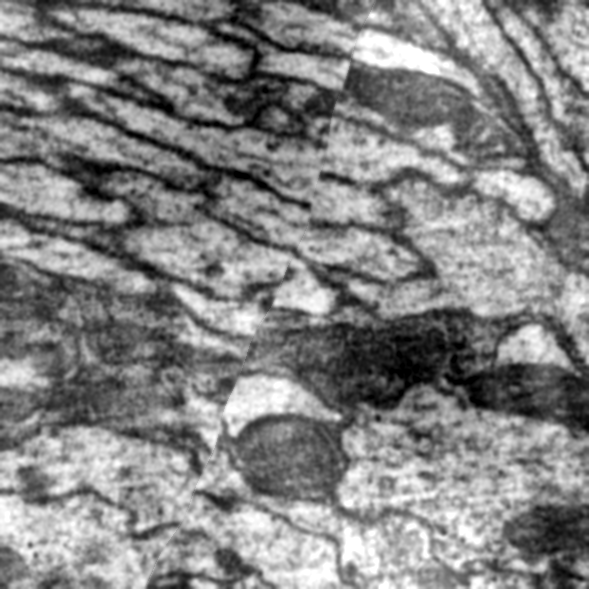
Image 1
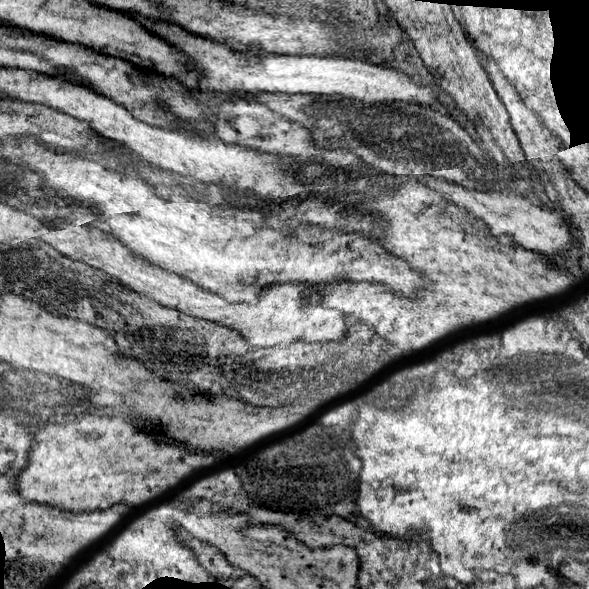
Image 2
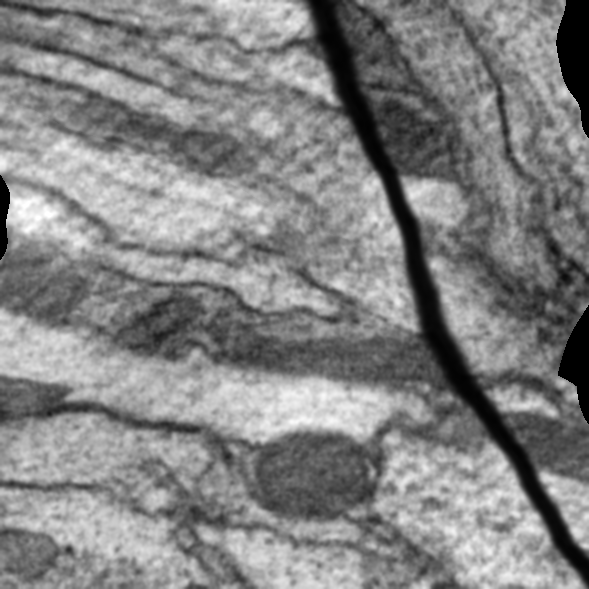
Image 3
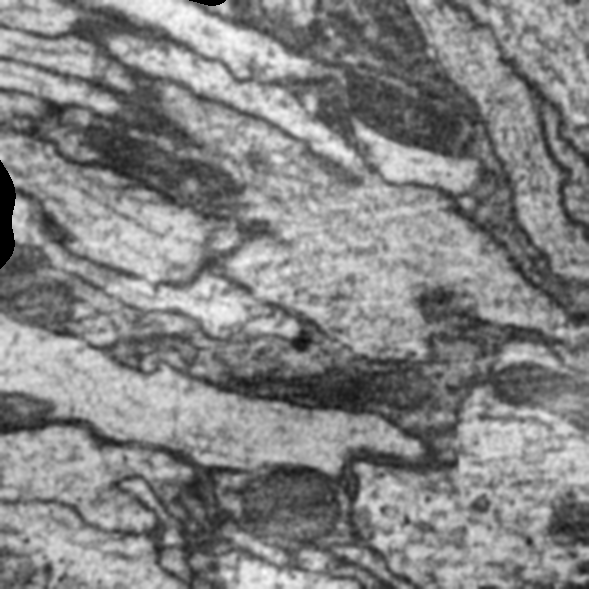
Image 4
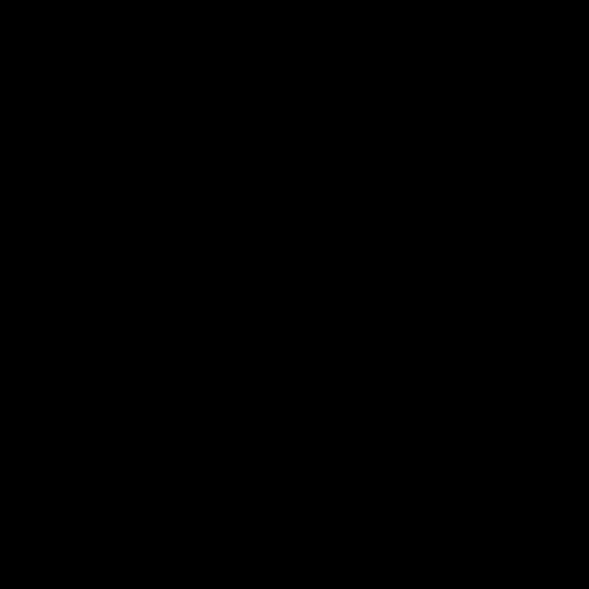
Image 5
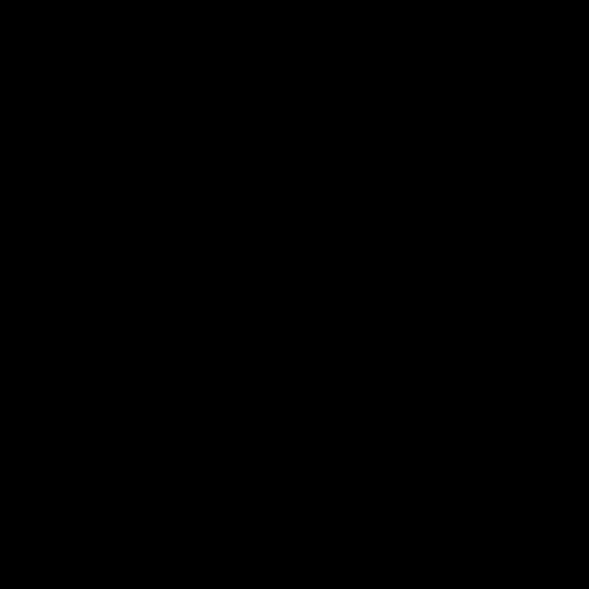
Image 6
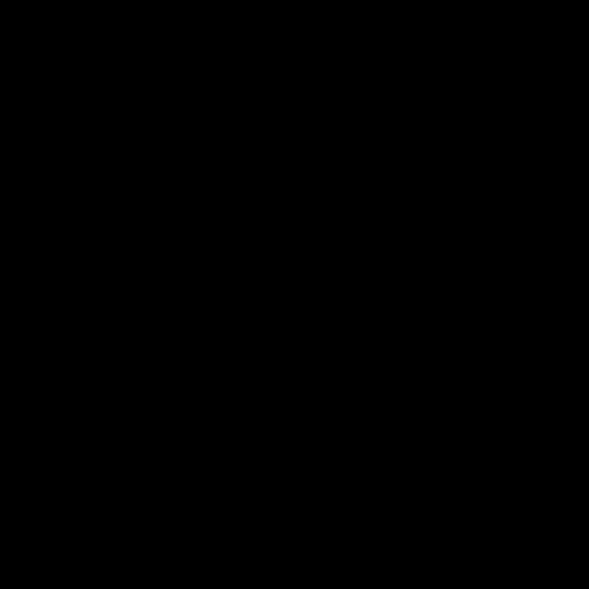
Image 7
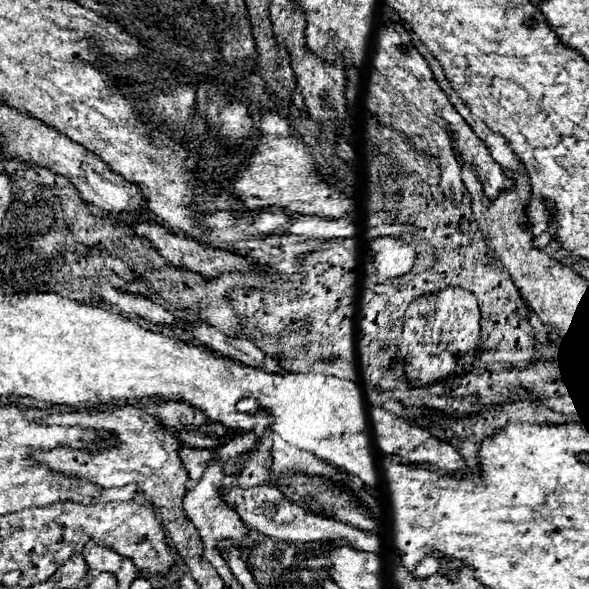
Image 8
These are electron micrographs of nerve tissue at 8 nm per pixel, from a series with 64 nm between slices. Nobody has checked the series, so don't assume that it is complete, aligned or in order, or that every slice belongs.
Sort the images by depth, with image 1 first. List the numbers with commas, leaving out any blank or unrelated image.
1, 2, 3, 4, 8

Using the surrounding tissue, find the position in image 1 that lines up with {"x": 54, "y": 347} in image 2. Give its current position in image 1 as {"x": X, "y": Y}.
{"x": 16, "y": 364}

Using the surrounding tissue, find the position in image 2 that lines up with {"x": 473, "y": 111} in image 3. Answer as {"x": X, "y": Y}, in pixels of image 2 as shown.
{"x": 490, "y": 133}

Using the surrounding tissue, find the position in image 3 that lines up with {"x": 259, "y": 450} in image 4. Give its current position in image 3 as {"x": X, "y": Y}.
{"x": 287, "y": 423}

